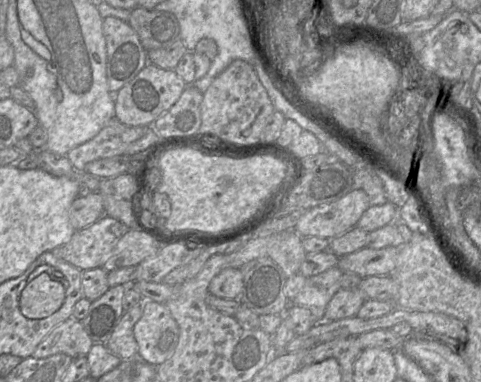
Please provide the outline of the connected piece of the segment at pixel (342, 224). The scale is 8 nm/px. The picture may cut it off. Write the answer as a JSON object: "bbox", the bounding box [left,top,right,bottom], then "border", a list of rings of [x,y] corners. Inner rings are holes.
{"bbox":[294,189,370,239],"border":[[[354,189],[336,201],[305,211],[294,229],[303,238],[333,239],[355,227],[370,206],[368,195],[362,189]]]}

